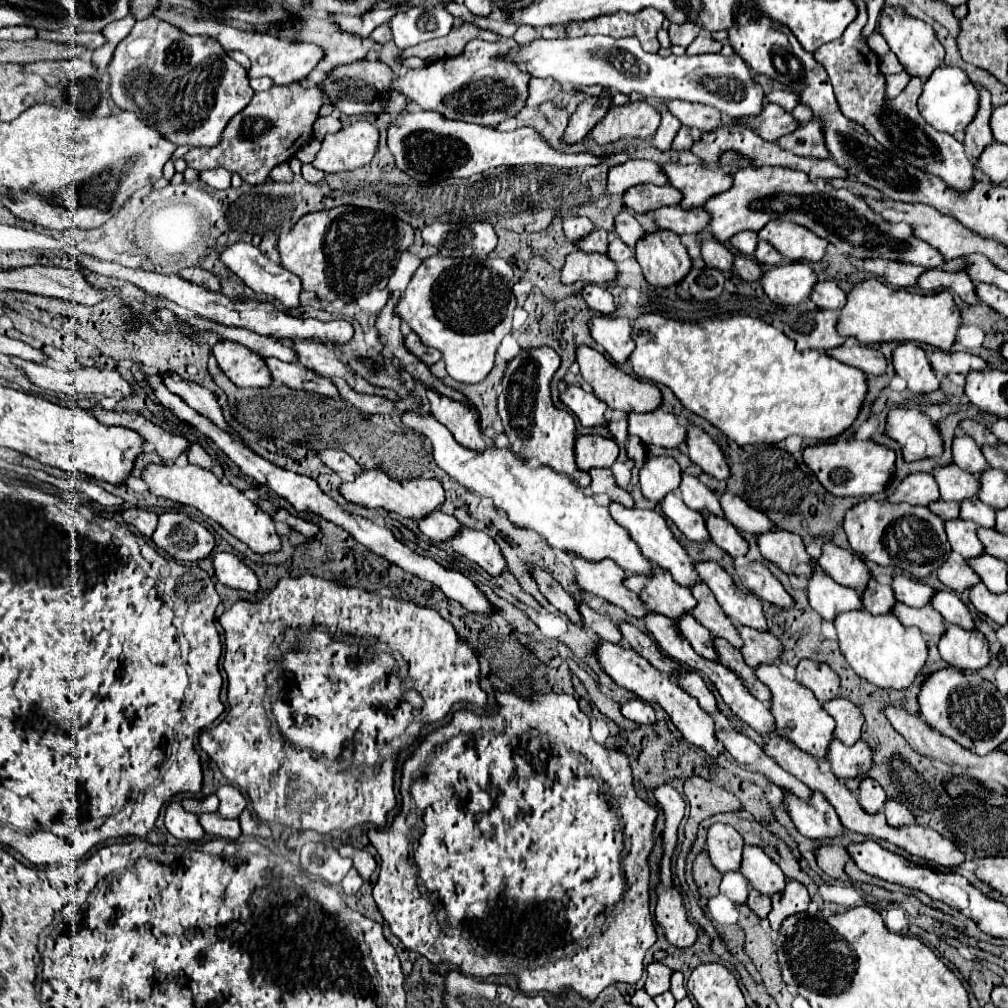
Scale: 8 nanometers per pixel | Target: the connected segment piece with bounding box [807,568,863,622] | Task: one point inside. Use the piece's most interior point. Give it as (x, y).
(829, 599)

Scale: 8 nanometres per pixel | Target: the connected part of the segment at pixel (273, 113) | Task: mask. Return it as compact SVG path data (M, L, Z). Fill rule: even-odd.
M297 82L289 86L273 86L267 92L255 94L245 112L239 112L229 122L229 128L225 128L223 140L217 148L191 148L185 154L185 162L197 172L225 168L229 172L237 172L247 184L263 184L269 180L275 166L291 158L291 150L309 142L313 122L317 120L317 112L323 104L325 96L317 86L301 88Z

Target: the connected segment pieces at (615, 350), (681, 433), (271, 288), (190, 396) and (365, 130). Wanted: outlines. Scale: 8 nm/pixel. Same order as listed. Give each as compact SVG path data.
M595 316L589 320L589 328L595 342L599 342L607 350L617 366L629 364L629 358L635 350L635 340L631 336L633 328L627 318Z
M665 410L649 414L629 416L629 434L639 436L645 444L655 444L663 448L681 448L687 440L687 428L675 414Z
M237 242L233 246L229 246L223 254L221 260L225 262L225 266L229 270L233 270L253 292L257 294L265 294L273 300L277 300L279 304L283 304L287 310L297 310L299 308L299 294L301 294L301 282L297 280L295 274L287 272L283 266L273 264L269 258L265 258L255 246L245 244L245 242Z
M163 374L163 382L171 392L175 392L179 398L183 398L195 412L203 414L217 428L231 434L231 428L229 428L227 420L223 418L223 410L221 410L221 404L217 402L215 394L211 394L207 388L203 388L195 382L181 380L177 374Z
M353 122L337 134L327 134L317 152L313 166L327 172L347 172L363 168L371 162L379 142L379 132L369 122Z

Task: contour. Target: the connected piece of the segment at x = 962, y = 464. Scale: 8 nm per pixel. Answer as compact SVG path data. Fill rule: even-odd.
M955 436L955 440L953 440L953 462L961 470L965 470L977 478L989 468L981 448L973 440L969 440L969 436Z

